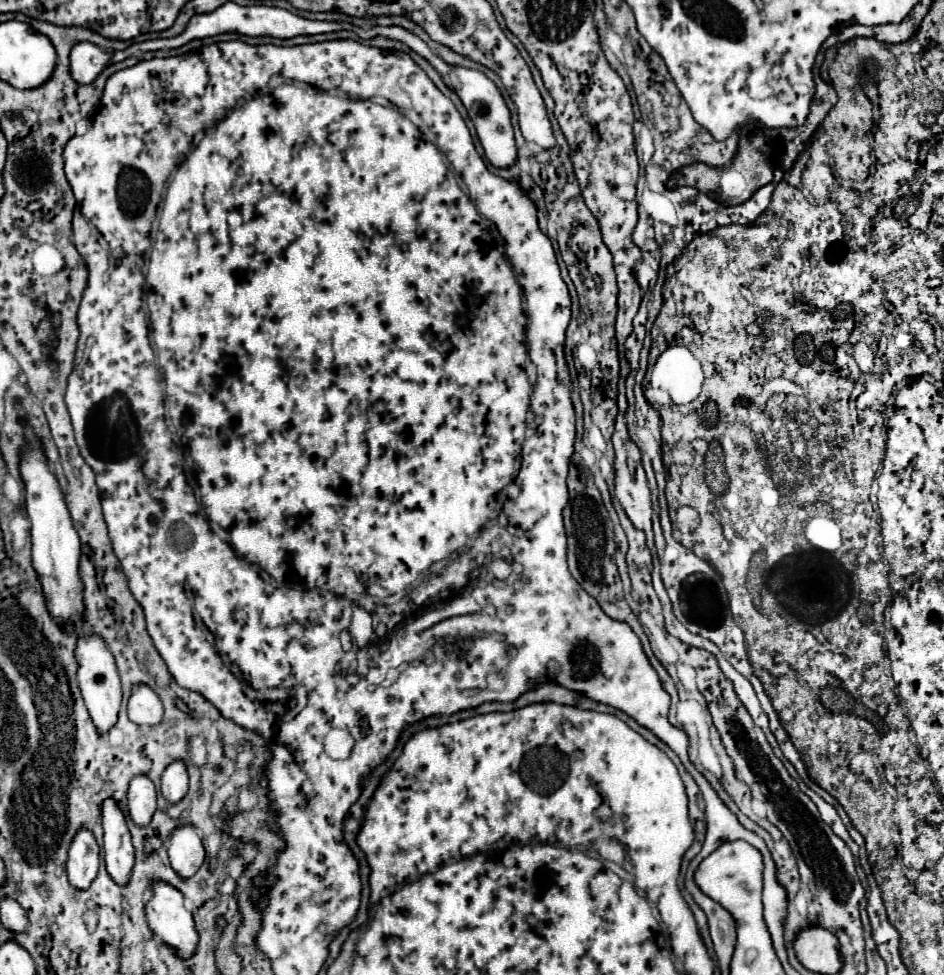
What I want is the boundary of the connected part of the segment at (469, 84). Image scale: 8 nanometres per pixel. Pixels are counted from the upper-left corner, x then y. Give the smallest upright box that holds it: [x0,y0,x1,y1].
[352,26,518,168]

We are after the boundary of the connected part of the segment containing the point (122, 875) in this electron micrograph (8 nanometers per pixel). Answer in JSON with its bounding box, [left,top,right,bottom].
[102,800,134,886]

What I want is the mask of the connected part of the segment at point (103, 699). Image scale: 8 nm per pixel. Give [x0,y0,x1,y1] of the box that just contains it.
[76,636,122,734]

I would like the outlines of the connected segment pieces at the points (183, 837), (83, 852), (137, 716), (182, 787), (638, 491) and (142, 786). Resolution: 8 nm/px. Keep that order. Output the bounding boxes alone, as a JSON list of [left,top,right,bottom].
[[168,826,204,878],[66,830,100,890],[128,684,164,726],[160,760,188,804],[612,416,652,544],[128,776,156,826]]

